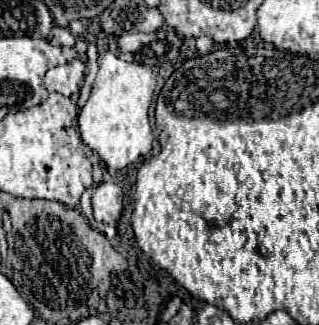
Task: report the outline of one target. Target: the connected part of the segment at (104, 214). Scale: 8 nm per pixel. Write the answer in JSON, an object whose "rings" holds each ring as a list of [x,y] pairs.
{"rings":[[[104,180],[92,196],[93,215],[96,222],[115,226],[122,214],[122,188],[112,180]]]}

